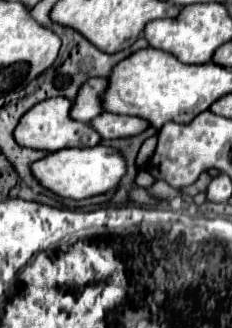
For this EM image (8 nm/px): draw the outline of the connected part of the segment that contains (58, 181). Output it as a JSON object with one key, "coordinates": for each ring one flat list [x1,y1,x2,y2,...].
{"coordinates":[[98,145,98,147,88,147,88,149,54,151,42,157,38,163,32,163,30,167,32,167,30,171,34,179,48,191,60,197,68,197,68,199,86,199,86,197,100,195,114,189,126,171,126,161,116,149]]}

